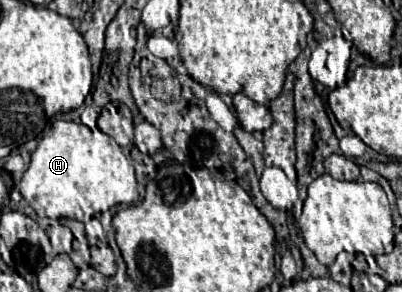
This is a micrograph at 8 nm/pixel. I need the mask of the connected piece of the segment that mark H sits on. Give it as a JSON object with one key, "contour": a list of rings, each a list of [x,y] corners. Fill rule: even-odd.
{"contour":[[[64,119],[54,121],[40,139],[22,177],[20,193],[38,213],[44,211],[50,219],[68,217],[82,223],[114,205],[138,201],[134,165],[126,159],[120,145],[100,129],[92,131],[82,123]]]}

